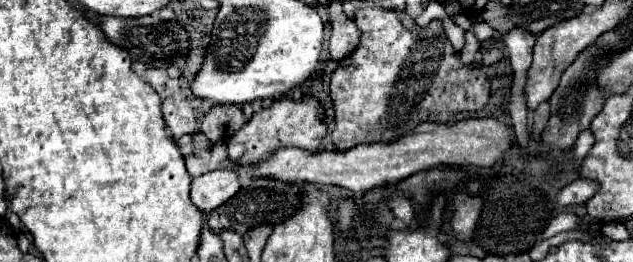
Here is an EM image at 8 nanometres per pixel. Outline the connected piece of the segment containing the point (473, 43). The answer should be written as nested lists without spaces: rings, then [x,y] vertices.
[[[467,30],[467,32],[465,32],[465,46],[463,46],[463,50],[461,50],[463,60],[465,60],[465,62],[471,62],[471,60],[475,58],[475,54],[479,52],[479,48],[481,48],[481,40],[475,36],[473,30]]]

